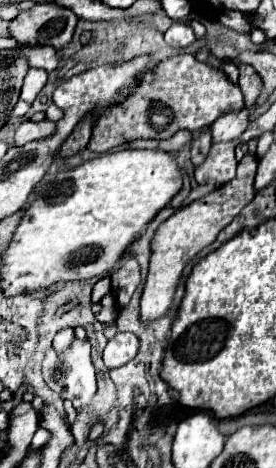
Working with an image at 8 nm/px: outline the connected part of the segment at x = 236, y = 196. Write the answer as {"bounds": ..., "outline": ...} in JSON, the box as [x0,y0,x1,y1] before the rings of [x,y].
{"bounds":[140,155,258,321],"outline":[[[244,155],[242,161],[238,163],[238,173],[232,181],[228,181],[226,185],[214,189],[212,193],[196,199],[194,203],[178,209],[170,219],[166,219],[156,229],[152,243],[150,243],[150,247],[152,247],[150,269],[148,269],[144,293],[140,299],[142,321],[152,321],[152,319],[166,315],[166,311],[172,305],[172,297],[174,297],[174,291],[176,291],[176,285],[178,285],[178,279],[182,275],[184,265],[194,255],[198,255],[204,247],[208,247],[216,239],[216,235],[254,199],[254,195],[256,195],[256,189],[254,189],[256,169],[258,169],[256,155]]]}

